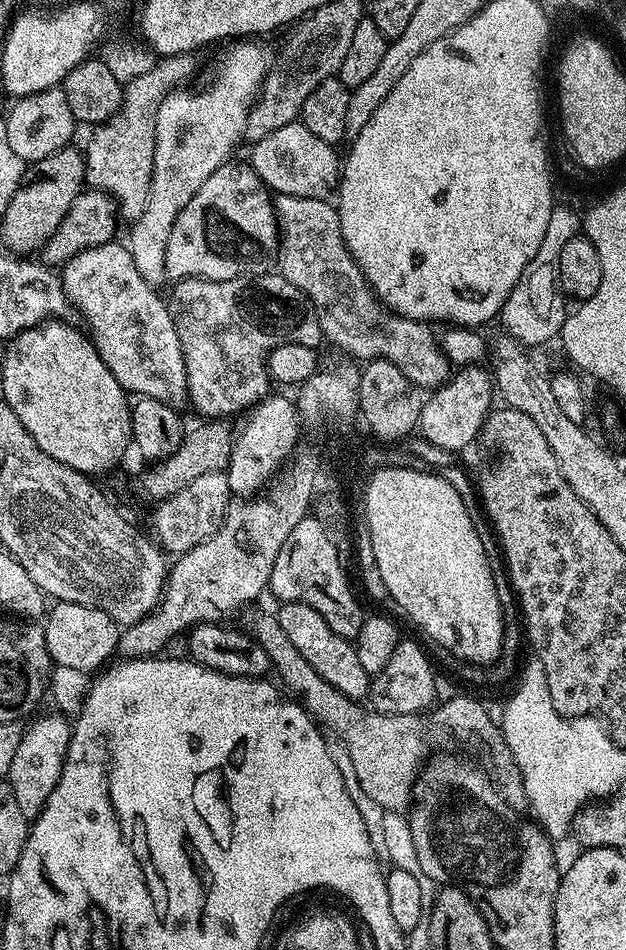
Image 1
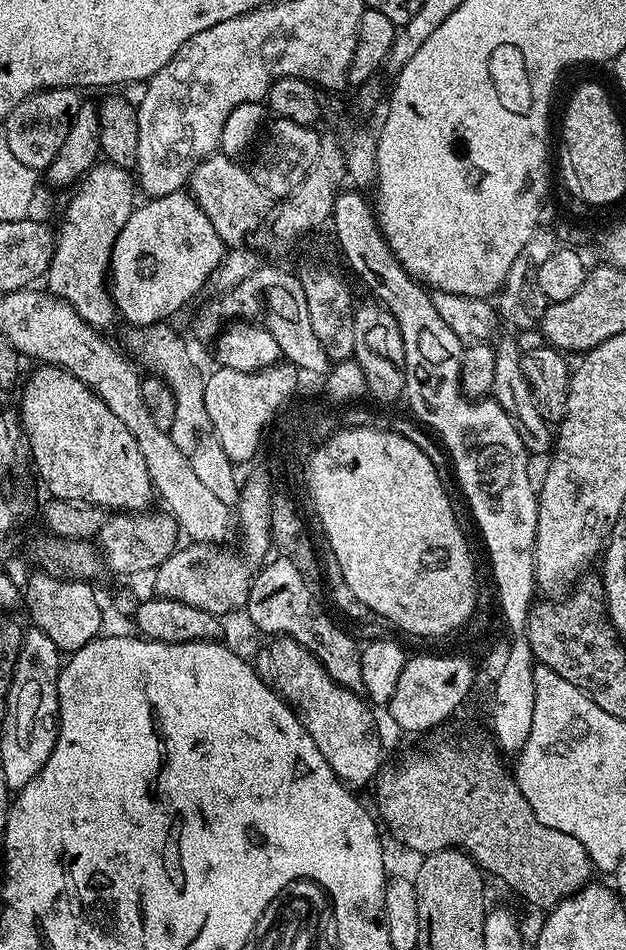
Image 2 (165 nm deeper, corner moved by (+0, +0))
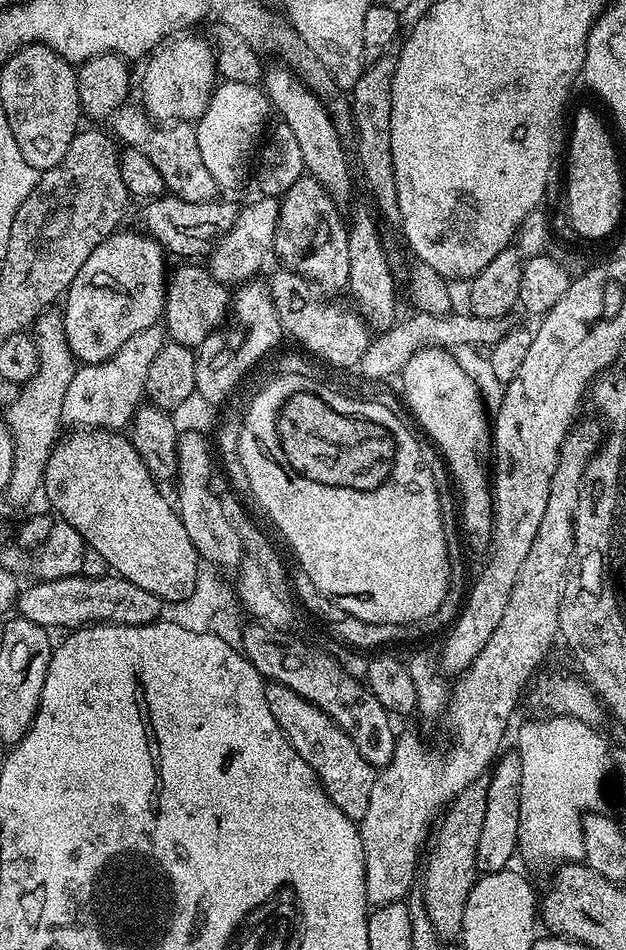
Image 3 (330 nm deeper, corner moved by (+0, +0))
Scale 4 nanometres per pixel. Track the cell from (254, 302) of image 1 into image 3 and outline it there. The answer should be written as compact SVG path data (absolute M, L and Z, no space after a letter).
M279 271L270 279L270 287L285 333L293 336L305 353L323 361L329 369L355 369L370 343L370 329L360 313L349 305L347 308L344 304L331 304L328 301L331 299L318 294L317 289L297 272Z

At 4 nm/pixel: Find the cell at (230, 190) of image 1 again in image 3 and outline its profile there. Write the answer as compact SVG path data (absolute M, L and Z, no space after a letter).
M124 231L107 236L86 258L62 300L66 342L81 365L106 362L134 334L153 327L164 315L165 248L143 231Z

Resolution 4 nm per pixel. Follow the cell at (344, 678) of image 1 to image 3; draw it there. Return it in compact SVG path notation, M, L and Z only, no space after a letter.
M265 683L264 697L266 706L270 706L270 714L274 714L274 722L278 722L290 746L294 746L299 756L316 771L316 778L326 790L330 802L334 802L346 818L360 821L366 814L366 806L370 806L370 790L374 790L377 769L358 754L358 746L350 742L348 735L322 709L294 694L294 690L285 684Z

